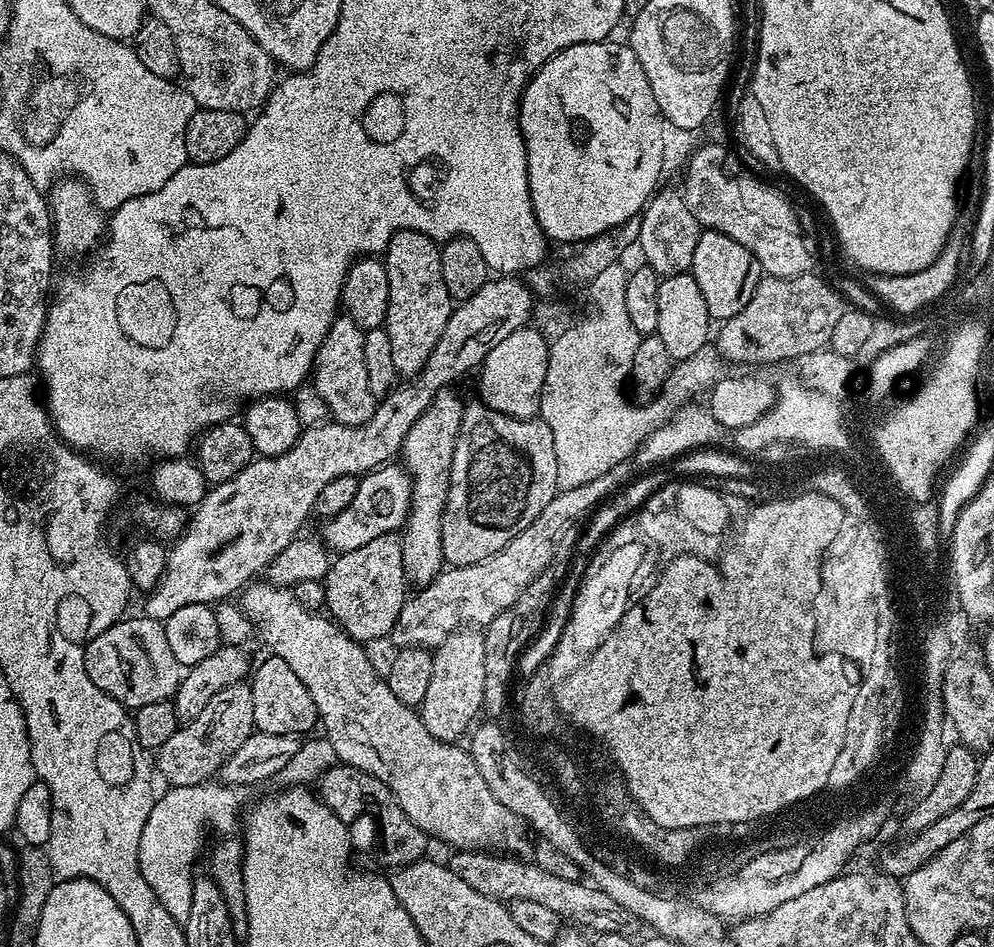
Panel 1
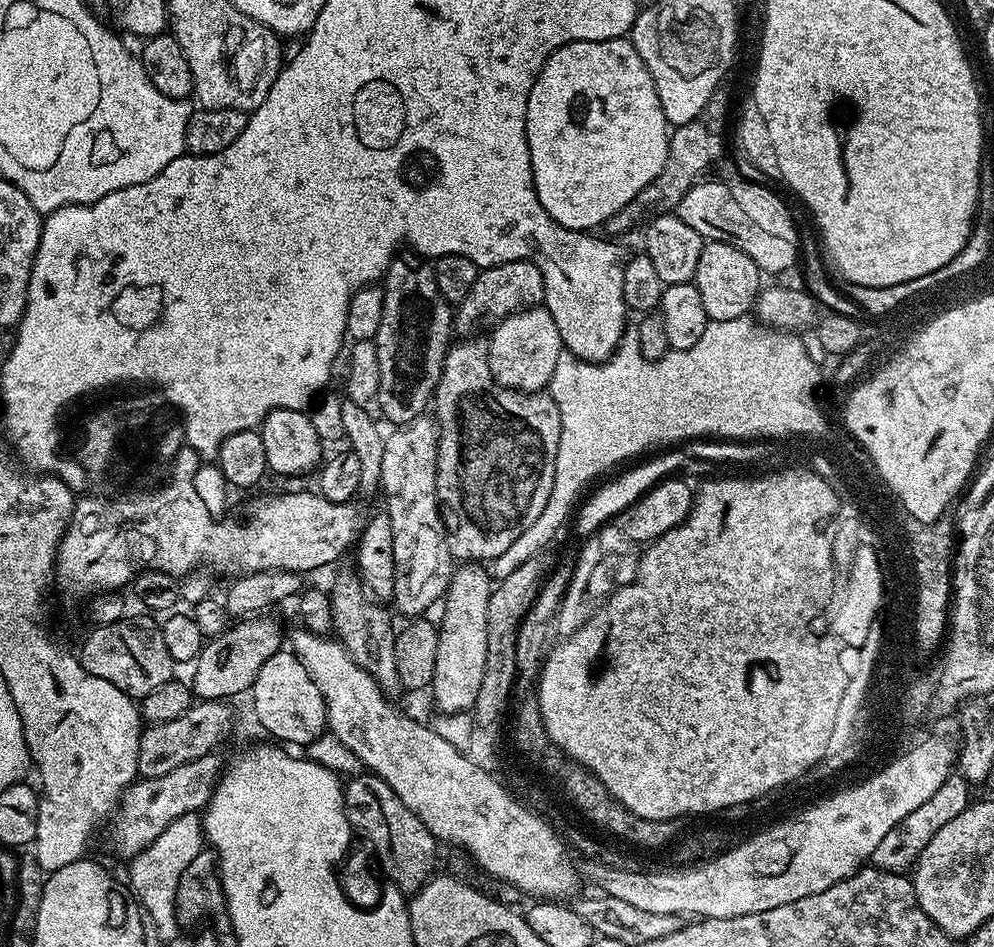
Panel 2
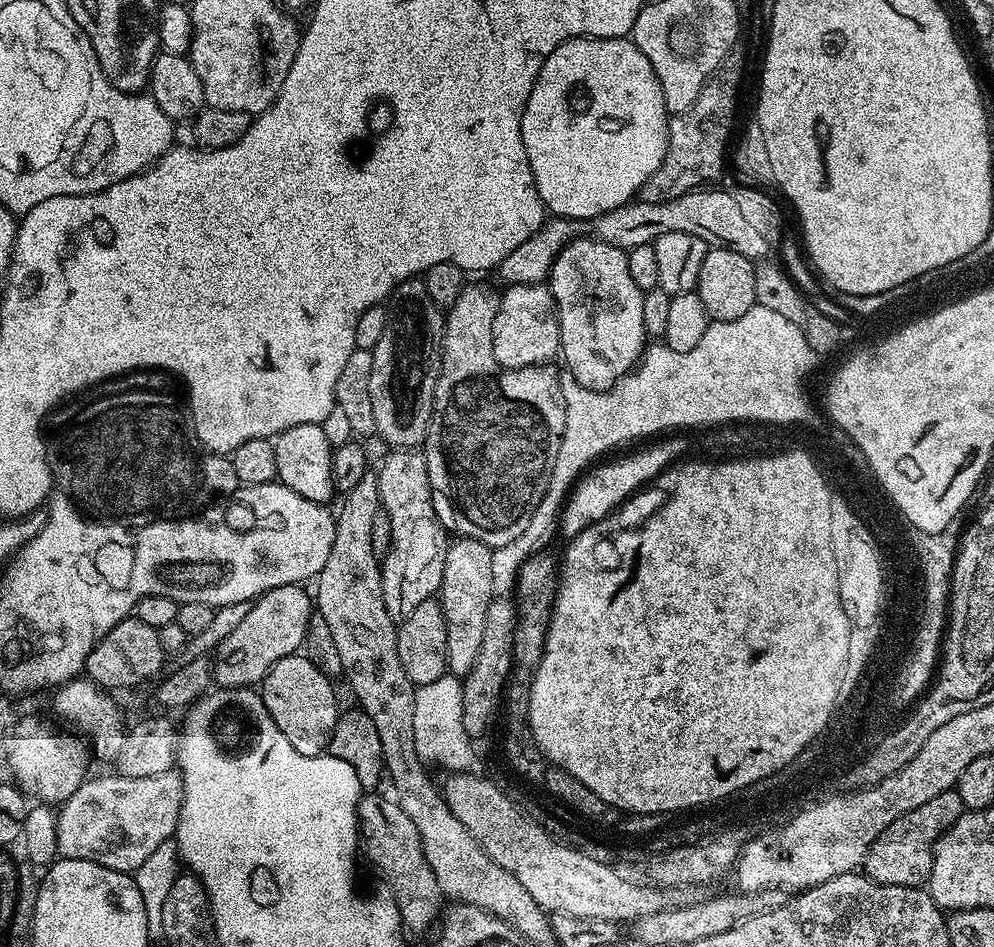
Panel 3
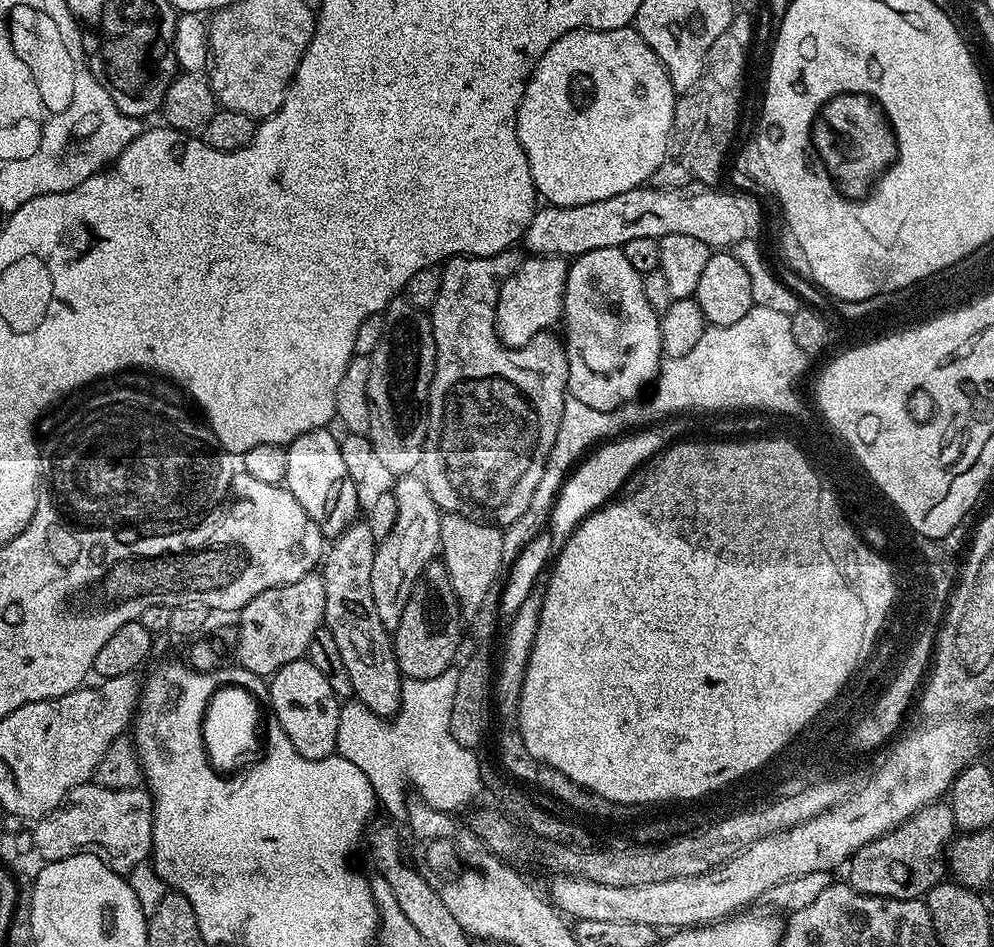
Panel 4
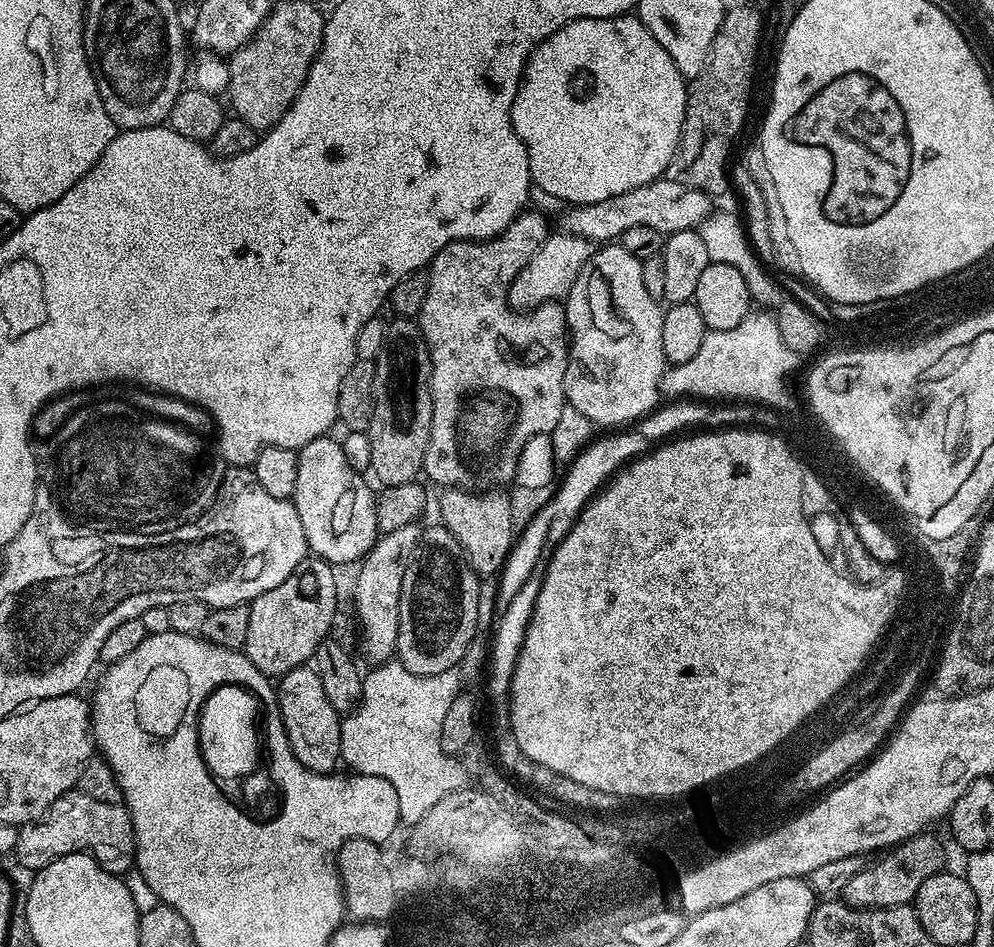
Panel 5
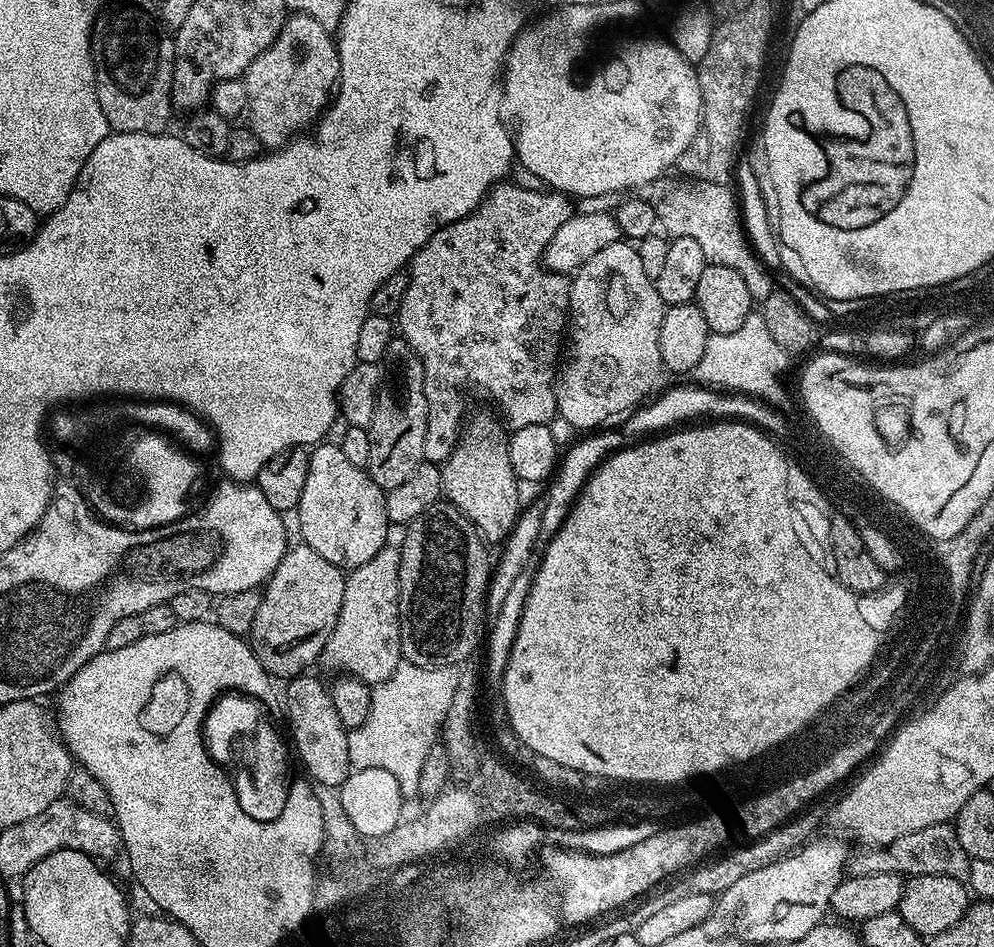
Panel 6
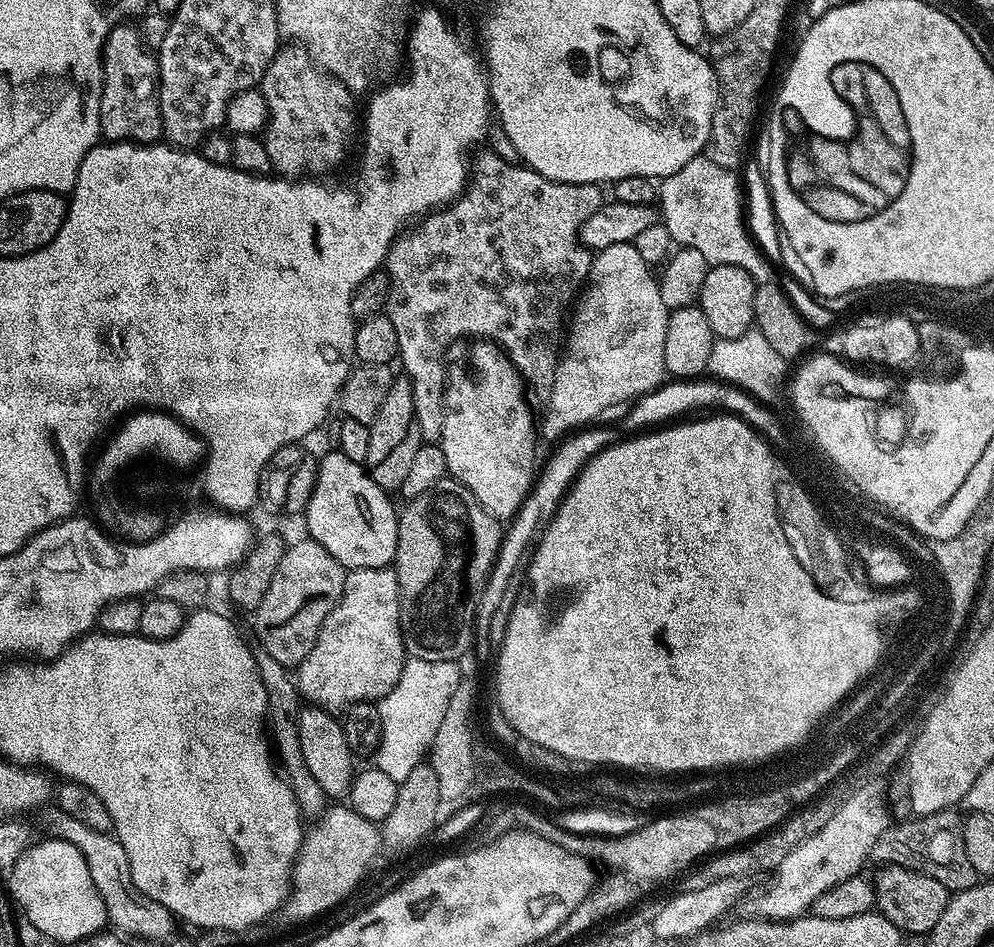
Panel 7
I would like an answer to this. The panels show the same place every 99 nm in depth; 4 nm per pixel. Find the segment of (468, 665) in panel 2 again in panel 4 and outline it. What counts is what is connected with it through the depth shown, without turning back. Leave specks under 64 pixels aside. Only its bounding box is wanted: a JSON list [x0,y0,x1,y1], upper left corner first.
[440,512,505,618]

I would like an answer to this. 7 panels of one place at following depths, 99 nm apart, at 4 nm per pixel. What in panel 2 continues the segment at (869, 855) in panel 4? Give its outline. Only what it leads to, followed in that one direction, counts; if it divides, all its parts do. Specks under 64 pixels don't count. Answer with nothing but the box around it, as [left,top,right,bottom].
[871,774,973,873]

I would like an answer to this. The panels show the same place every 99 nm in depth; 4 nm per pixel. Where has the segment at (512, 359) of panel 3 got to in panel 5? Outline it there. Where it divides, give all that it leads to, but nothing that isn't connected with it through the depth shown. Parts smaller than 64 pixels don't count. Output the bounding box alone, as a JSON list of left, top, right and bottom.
[508,230,593,310]

